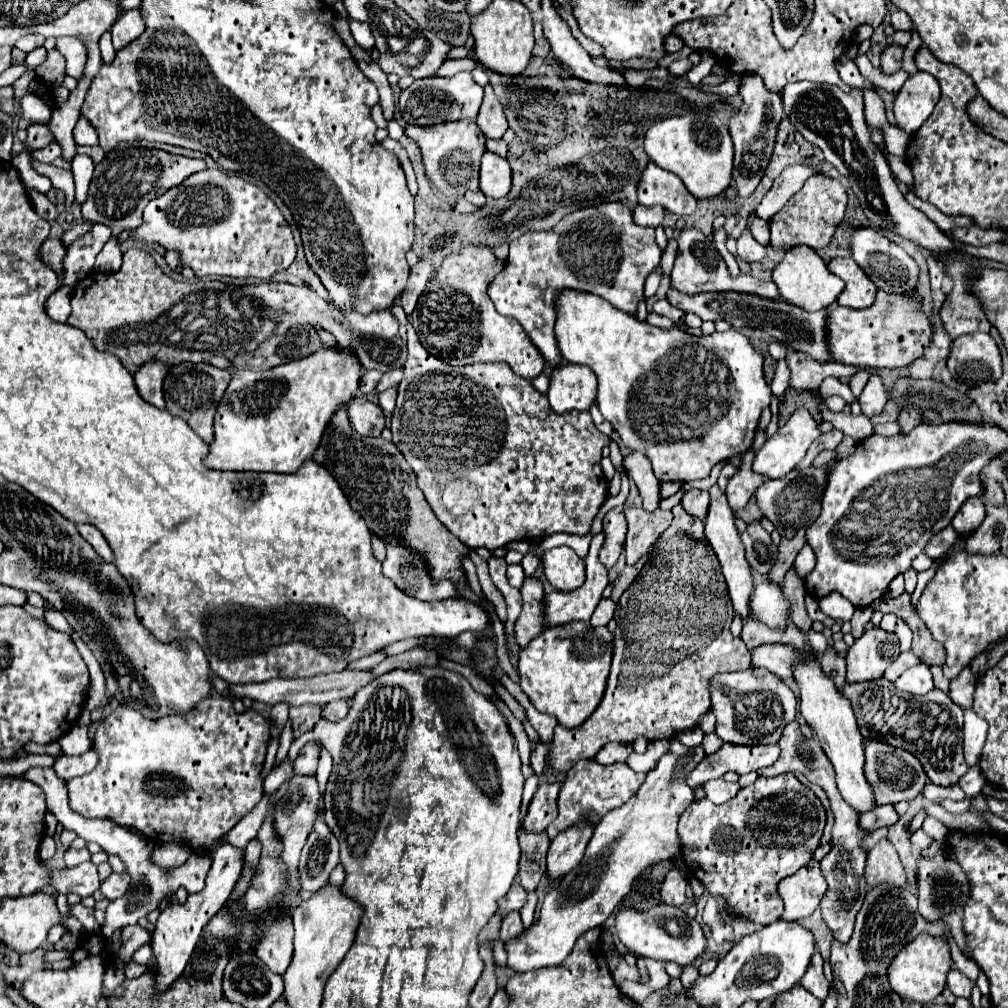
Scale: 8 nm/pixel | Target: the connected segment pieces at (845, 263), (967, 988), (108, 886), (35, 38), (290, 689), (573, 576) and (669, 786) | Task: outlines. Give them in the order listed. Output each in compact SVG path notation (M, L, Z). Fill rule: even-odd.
M832 258L828 262L828 268L836 276L840 276L846 284L844 292L840 292L840 296L836 300L840 306L850 306L850 308L872 306L878 288L872 284L872 280L868 280L868 276L854 262L854 258Z
M950 968L948 978L946 978L946 988L948 988L950 992L954 992L956 996L962 996L962 998L970 998L972 986L974 986L974 982L972 982L968 976L964 976L964 974L962 974L960 970L956 970L956 968Z
M126 872L122 874L110 874L102 884L100 884L100 892L104 894L104 898L108 900L116 900L120 896L124 896L124 892L128 890L130 884L130 876Z
M26 34L24 38L20 38L18 42L16 42L16 48L18 50L22 50L22 52L32 52L34 48L38 48L38 46L42 46L44 44L44 36L40 36L40 34Z
M342 670L342 672L334 672L334 674L318 674L312 678L294 678L294 680L286 680L286 678L276 678L276 680L266 680L260 684L230 684L228 692L222 694L226 696L248 696L252 700L260 700L264 704L278 704L278 702L288 702L290 706L300 706L300 704L328 704L334 700L342 700L342 698L352 698L354 692L366 684L370 684L374 680L374 676L370 674L370 670Z
M568 546L546 550L542 566L548 582L562 592L576 590L584 582L584 560Z
M672 740L670 750L660 758L656 768L648 772L640 790L624 806L608 812L600 824L596 824L580 866L570 870L560 884L546 894L538 922L504 944L510 970L520 974L564 962L578 936L590 928L602 926L614 908L618 908L622 898L630 892L632 880L642 870L660 860L680 856L676 824L688 804L694 802L694 790L684 782L684 776L696 768L704 756L706 752L702 746L686 748L678 740Z

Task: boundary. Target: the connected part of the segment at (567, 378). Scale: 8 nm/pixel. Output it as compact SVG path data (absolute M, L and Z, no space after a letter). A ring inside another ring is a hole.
M566 364L550 374L548 400L554 412L588 410L596 400L596 376L588 366Z

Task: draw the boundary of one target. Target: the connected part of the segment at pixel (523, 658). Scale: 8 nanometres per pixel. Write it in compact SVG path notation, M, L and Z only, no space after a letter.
M572 622L546 628L520 652L520 688L532 706L550 714L564 728L580 726L600 704L610 672L614 636L608 628L592 628L588 622Z

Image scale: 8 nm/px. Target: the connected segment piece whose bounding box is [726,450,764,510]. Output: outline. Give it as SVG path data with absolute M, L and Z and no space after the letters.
M746 452L742 456L742 464L740 464L740 472L736 476L732 476L728 480L728 486L726 486L726 496L728 496L728 504L732 510L740 510L748 504L748 500L754 496L756 488L764 482L764 476L752 472L752 458L754 458L754 452Z

